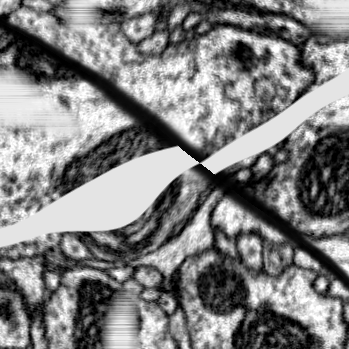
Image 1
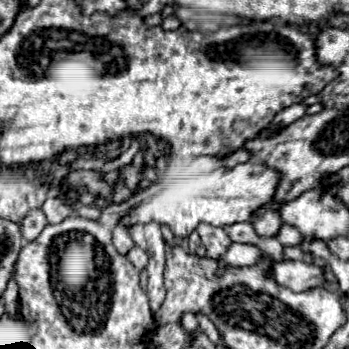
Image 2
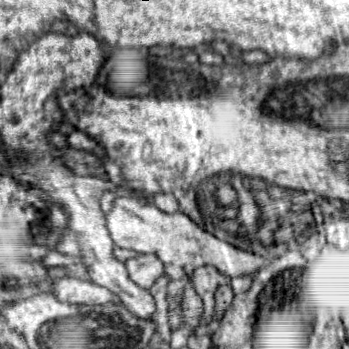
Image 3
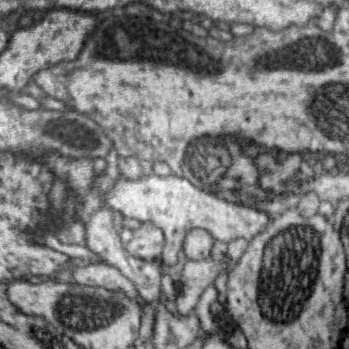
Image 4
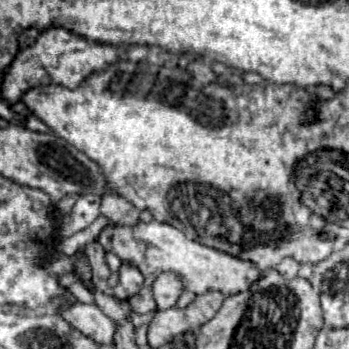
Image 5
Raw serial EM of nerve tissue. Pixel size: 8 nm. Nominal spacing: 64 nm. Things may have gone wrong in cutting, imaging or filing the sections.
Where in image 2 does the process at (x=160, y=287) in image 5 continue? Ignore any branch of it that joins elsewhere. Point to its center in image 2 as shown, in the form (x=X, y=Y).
(x=152, y=239)

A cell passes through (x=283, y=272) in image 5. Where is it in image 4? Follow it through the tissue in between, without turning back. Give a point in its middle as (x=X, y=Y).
(x=308, y=206)

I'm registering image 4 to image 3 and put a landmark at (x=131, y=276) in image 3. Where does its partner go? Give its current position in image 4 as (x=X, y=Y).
(x=129, y=248)

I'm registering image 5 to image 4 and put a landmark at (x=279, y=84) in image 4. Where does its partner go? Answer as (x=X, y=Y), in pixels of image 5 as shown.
(x=272, y=142)

